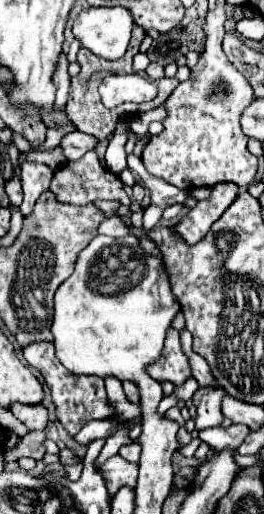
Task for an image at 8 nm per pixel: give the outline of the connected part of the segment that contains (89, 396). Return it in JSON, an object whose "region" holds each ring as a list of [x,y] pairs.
{"region":[[[51,342],[29,344],[27,348],[23,348],[23,356],[33,368],[37,368],[43,374],[45,384],[51,388],[51,396],[57,406],[57,418],[71,436],[75,436],[89,420],[107,420],[111,416],[111,406],[107,404],[103,378],[77,376],[73,372],[67,372],[67,368],[59,364],[59,358],[55,356],[55,346]]]}

